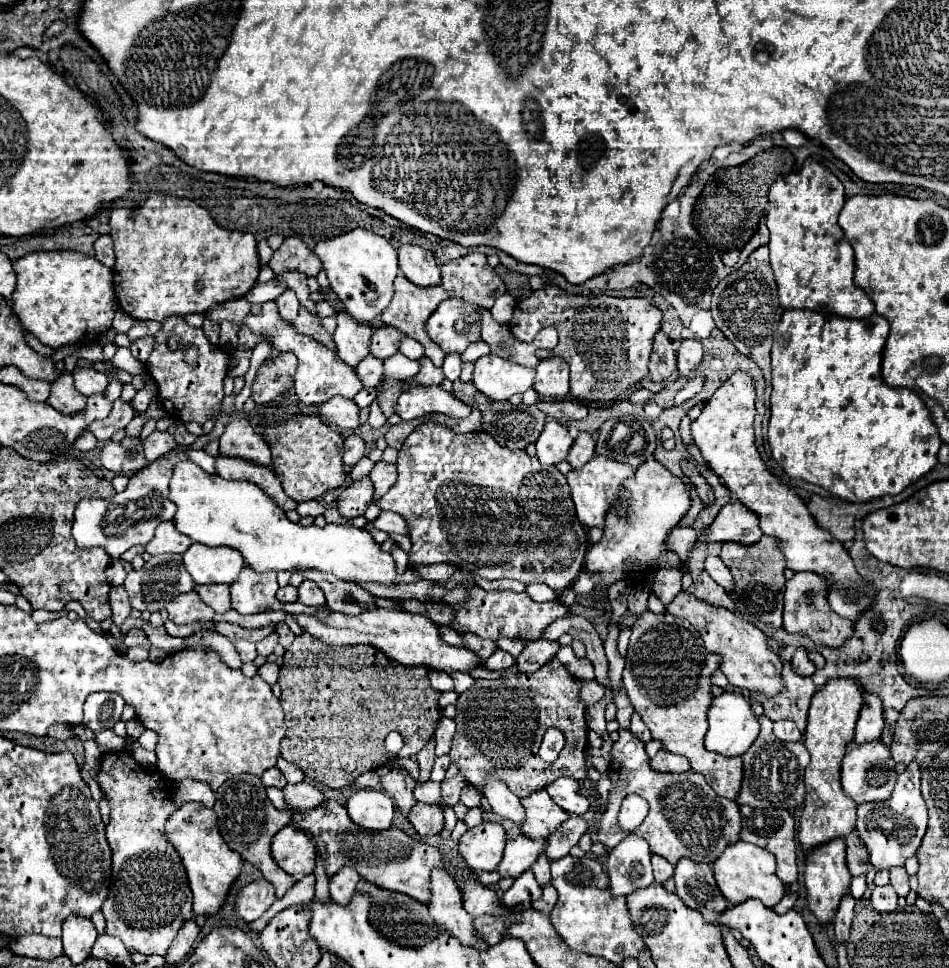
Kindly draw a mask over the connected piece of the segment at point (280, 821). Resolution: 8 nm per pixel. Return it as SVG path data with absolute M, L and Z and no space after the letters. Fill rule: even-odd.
M239 774L235 778L229 778L219 790L217 790L217 804L215 804L215 814L217 814L217 826L219 826L219 834L223 836L223 840L227 842L227 846L235 852L241 854L243 860L251 862L253 866L257 866L263 874L263 878L267 882L271 882L275 886L277 898L283 898L285 892L297 882L293 876L289 876L287 872L283 872L273 856L271 856L271 840L273 836L285 828L291 820L289 812L281 812L277 810L271 800L265 796L265 788L261 786L261 782L257 780L257 776L253 774Z

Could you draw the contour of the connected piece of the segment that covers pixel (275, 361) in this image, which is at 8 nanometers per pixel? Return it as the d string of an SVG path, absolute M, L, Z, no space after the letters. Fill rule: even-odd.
M283 352L275 358L267 358L255 374L251 384L251 398L257 404L269 402L281 396L293 386L293 374L297 370L297 358L291 352Z

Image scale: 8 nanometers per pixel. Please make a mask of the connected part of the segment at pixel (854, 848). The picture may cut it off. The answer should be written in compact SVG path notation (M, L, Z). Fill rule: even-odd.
M855 830L847 836L847 866L849 872L853 876L865 874L869 870L869 852L863 844L863 840L859 838L859 834L855 834Z

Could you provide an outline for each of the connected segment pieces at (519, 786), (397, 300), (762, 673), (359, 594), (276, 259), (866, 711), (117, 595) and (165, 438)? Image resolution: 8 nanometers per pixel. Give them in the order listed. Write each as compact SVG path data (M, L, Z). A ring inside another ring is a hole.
M557 658L549 660L541 670L537 670L537 672L533 672L533 674L519 674L517 678L515 678L515 676L507 676L507 678L497 678L497 680L475 680L475 684L473 684L469 690L465 690L465 692L459 696L459 700L457 700L457 716L455 716L455 722L457 722L457 732L455 732L455 738L453 738L453 746L451 746L449 756L451 756L453 762L457 762L459 772L467 778L467 782L473 784L477 790L483 788L483 780L485 780L483 776L489 776L489 774L501 778L501 780L511 788L511 792L517 794L519 798L525 798L525 796L529 796L529 794L533 794L533 792L545 788L549 782L557 780L559 776L571 776L571 778L575 778L575 780L585 780L585 778L587 778L587 772L585 772L587 722L585 722L585 706L583 706L583 702L579 702L579 680L577 680L577 678L567 670L567 666L563 666ZM551 726L561 728L567 742L565 742L565 748L561 750L559 758L557 758L553 764L545 764L545 762L541 762L541 758L539 758L539 744L541 744L541 740L543 740L545 730L551 728Z
M397 276L397 278L395 278L395 296L393 296L391 304L389 304L389 306L383 310L383 314L381 314L381 320L383 320L387 326L393 326L393 328L397 328L399 332L403 332L405 336L415 338L417 342L421 342L423 348L425 348L425 356L427 356L437 368L443 366L445 354L443 354L443 350L441 350L435 342L431 342L431 338L427 336L427 332L425 332L425 322L427 322L429 314L433 314L435 308L437 308L445 298L449 298L449 296L447 296L447 292L445 292L441 286L421 288L421 286L415 286L413 282L409 282L405 276Z
M683 590L675 596L675 600L671 604L665 606L665 610L669 614L689 620L691 626L695 626L695 630L699 630L705 648L711 654L721 656L719 670L727 676L731 686L745 688L745 690L759 690L767 696L775 696L781 690L783 664L777 658L777 654L767 646L767 636L755 624L747 622L743 616L739 616L727 608L703 602L697 596L693 596L691 592L683 592Z
M305 570L303 576L307 580L313 580L323 590L327 598L327 606L333 612L361 614L365 608L375 606L373 596L353 582L343 582L341 578L335 578L333 574L317 572L317 570Z
M285 238L281 248L269 260L269 266L275 274L301 272L305 276L317 276L323 268L317 254L311 254L311 250L299 238Z
M865 690L865 698L863 698L863 708L859 712L859 720L855 726L855 742L863 744L869 740L879 740L883 734L883 708L881 708L881 700L877 694L867 692Z
M111 586L111 592L109 592L109 606L113 610L113 622L117 626L123 624L125 618L129 618L129 600L127 600L127 592L123 590L123 586Z
M155 430L155 432L145 440L143 448L145 448L145 458L147 458L149 462L153 462L153 460L157 460L157 458L167 456L169 452L173 452L173 450L177 448L177 442L175 442L175 438L173 438L169 432L157 432L157 430Z

